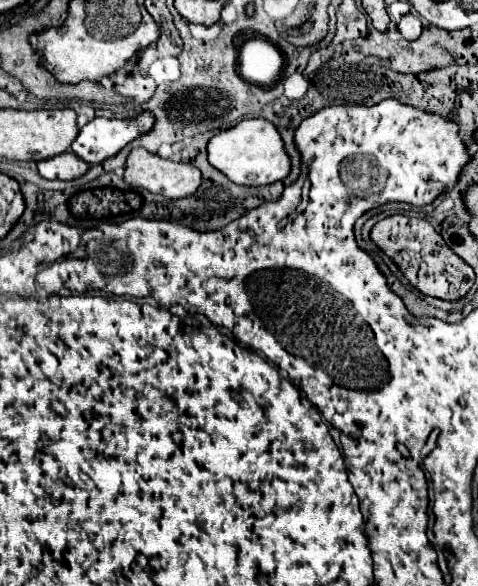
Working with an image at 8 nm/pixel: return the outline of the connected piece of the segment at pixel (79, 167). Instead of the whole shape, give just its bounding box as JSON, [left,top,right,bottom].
[38,152,88,180]

